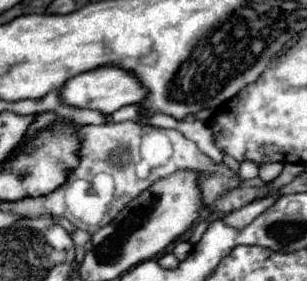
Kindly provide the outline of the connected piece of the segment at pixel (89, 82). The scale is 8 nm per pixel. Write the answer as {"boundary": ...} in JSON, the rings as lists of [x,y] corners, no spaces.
{"boundary":[[[118,65],[98,67],[92,71],[80,73],[72,79],[68,79],[64,83],[64,87],[60,89],[60,99],[64,105],[72,105],[72,107],[80,107],[80,109],[98,109],[102,113],[114,113],[120,107],[140,103],[140,101],[144,101],[144,95],[148,95],[148,91],[144,91],[144,87],[140,87],[140,79],[136,79],[136,75],[132,75],[132,71],[124,71]]]}

